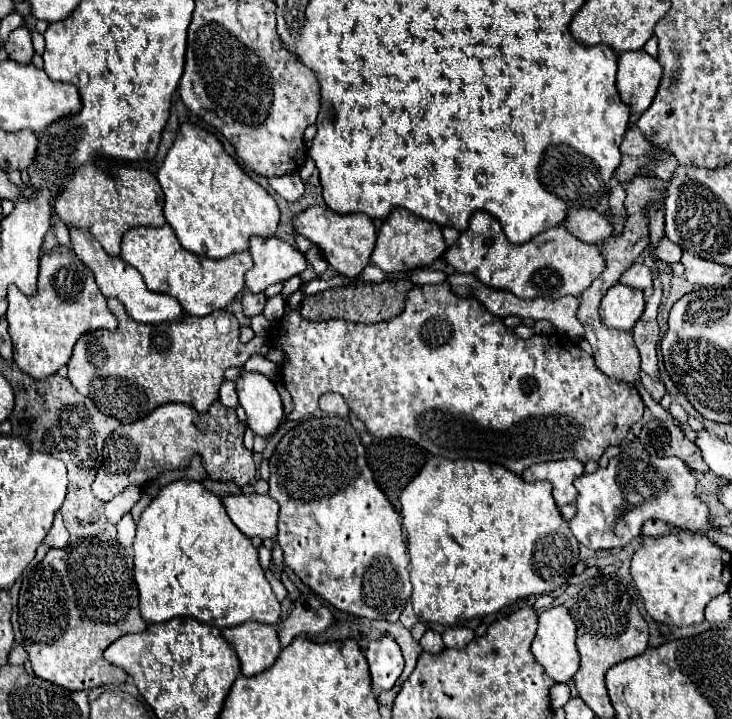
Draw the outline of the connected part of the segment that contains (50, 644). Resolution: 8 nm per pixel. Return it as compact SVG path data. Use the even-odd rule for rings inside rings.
M83 536L81 542L75 542L67 548L49 550L43 562L39 562L23 578L17 608L23 646L29 654L35 676L65 690L91 690L99 686L125 684L127 672L103 660L103 650L123 634L143 632L147 628L147 622L143 622L143 618L139 616L133 560L125 556L119 544L115 544L115 536Z

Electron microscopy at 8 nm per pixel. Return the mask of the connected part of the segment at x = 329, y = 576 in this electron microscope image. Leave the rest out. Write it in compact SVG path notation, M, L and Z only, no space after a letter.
M323 416L323 418L311 418L303 424L299 424L297 428L289 430L279 446L275 448L271 460L269 460L269 468L271 468L271 478L269 478L269 496L273 500L279 502L281 510L279 510L279 534L277 534L277 542L285 554L285 564L301 578L303 584L307 584L315 594L319 594L321 598L325 598L331 606L335 606L341 612L353 614L353 616L361 616L361 618L369 618L369 620L387 620L387 622L397 622L405 602L411 596L411 582L409 582L409 556L407 556L407 546L403 542L403 530L399 524L399 516L393 508L393 504L387 500L387 496L377 488L375 480L373 480L373 472L367 466L365 460L365 448L357 436L357 432L353 430L353 426L337 416Z

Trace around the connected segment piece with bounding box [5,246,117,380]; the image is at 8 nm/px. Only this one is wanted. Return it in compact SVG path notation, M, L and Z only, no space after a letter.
M57 246L41 256L39 288L35 296L25 296L17 286L9 286L7 302L9 310L5 316L9 320L9 334L15 348L13 360L35 380L43 380L65 366L75 342L83 334L99 328L117 328L117 318L107 308L107 298L99 292L93 272L71 248L65 246Z

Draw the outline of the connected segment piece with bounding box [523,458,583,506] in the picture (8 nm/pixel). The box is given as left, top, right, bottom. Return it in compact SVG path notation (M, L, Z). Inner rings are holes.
M567 458L567 460L559 460L559 462L535 464L523 472L523 480L525 482L539 482L539 480L551 482L553 498L555 498L557 506L565 506L565 504L573 504L577 500L577 490L573 486L573 482L577 480L579 474L583 474L583 464L579 460Z

